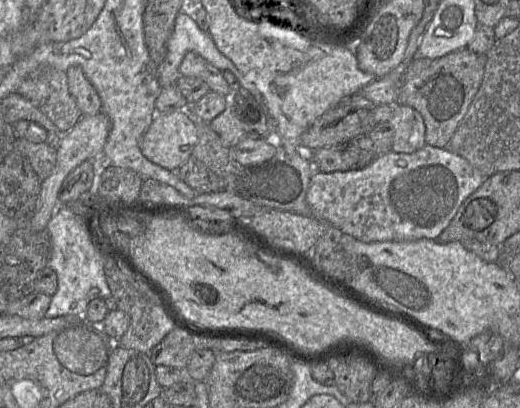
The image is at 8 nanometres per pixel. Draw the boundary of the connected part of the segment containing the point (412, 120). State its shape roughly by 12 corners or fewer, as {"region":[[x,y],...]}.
{"region":[[399,105],[389,121],[392,151],[413,153],[426,145],[421,114]]}

